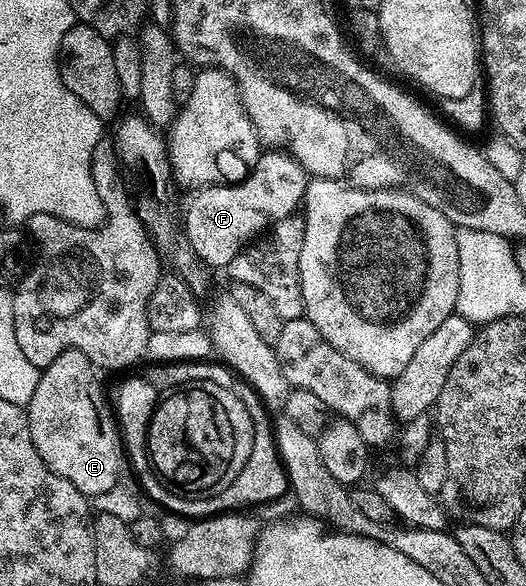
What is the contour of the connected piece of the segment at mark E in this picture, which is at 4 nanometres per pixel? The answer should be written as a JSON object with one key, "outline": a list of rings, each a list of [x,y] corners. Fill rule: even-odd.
{"outline":[[[67,349],[43,368],[38,390],[34,390],[34,398],[26,405],[30,438],[34,438],[42,462],[89,498],[110,491],[122,477],[118,425],[109,405],[108,408],[104,405],[95,374],[94,365],[82,350]]]}

